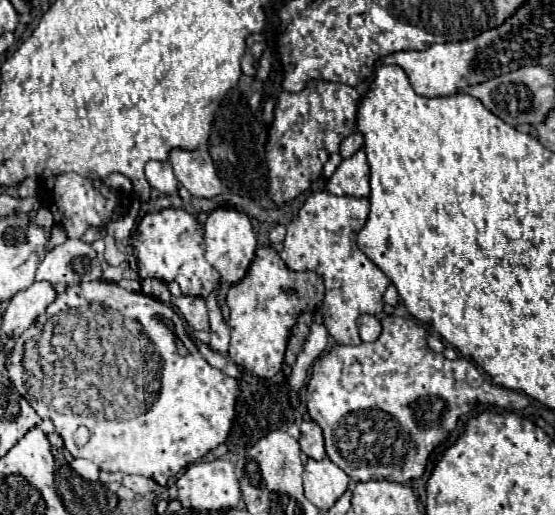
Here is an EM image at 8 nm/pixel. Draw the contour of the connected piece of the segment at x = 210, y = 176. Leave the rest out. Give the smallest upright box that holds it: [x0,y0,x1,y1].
[170,150,222,198]

